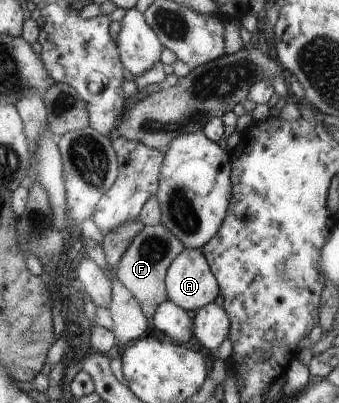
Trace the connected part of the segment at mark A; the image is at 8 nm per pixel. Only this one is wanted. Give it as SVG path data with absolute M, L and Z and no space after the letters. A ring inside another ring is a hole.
M186 248L167 268L167 298L185 311L197 311L219 295L217 282L201 248Z

